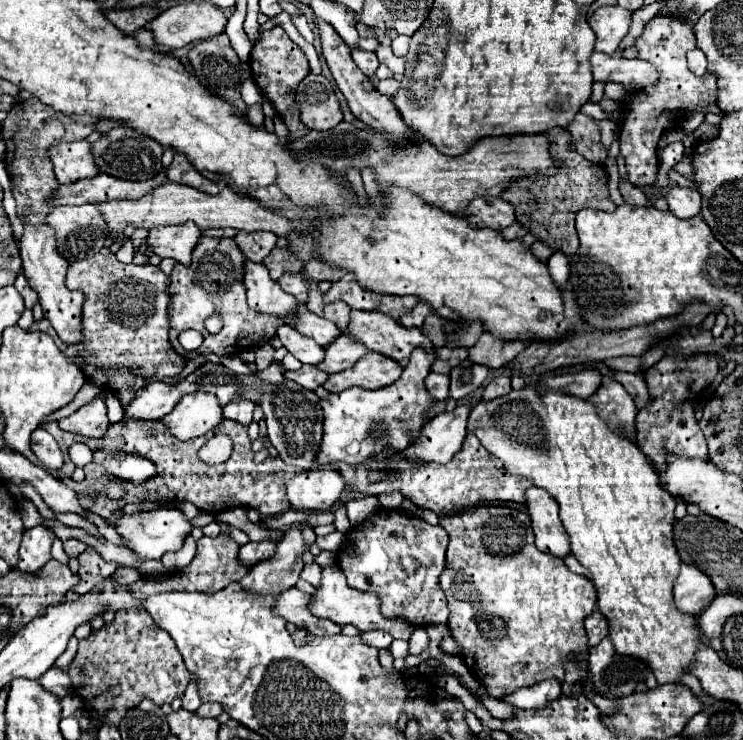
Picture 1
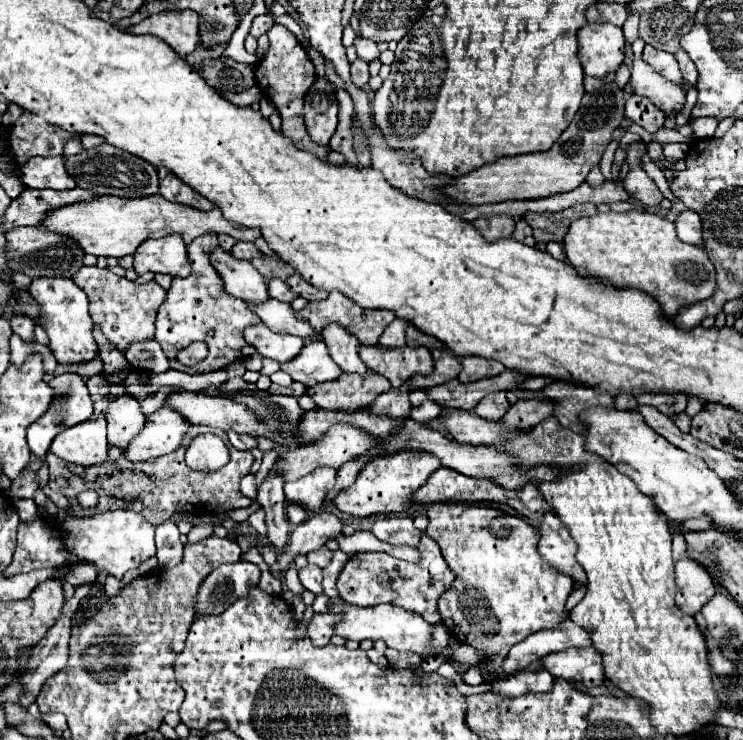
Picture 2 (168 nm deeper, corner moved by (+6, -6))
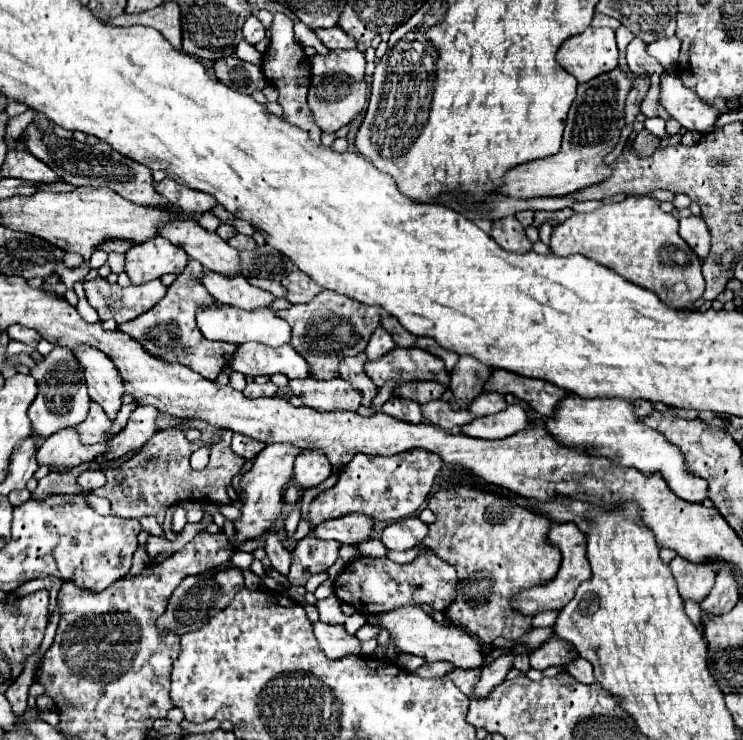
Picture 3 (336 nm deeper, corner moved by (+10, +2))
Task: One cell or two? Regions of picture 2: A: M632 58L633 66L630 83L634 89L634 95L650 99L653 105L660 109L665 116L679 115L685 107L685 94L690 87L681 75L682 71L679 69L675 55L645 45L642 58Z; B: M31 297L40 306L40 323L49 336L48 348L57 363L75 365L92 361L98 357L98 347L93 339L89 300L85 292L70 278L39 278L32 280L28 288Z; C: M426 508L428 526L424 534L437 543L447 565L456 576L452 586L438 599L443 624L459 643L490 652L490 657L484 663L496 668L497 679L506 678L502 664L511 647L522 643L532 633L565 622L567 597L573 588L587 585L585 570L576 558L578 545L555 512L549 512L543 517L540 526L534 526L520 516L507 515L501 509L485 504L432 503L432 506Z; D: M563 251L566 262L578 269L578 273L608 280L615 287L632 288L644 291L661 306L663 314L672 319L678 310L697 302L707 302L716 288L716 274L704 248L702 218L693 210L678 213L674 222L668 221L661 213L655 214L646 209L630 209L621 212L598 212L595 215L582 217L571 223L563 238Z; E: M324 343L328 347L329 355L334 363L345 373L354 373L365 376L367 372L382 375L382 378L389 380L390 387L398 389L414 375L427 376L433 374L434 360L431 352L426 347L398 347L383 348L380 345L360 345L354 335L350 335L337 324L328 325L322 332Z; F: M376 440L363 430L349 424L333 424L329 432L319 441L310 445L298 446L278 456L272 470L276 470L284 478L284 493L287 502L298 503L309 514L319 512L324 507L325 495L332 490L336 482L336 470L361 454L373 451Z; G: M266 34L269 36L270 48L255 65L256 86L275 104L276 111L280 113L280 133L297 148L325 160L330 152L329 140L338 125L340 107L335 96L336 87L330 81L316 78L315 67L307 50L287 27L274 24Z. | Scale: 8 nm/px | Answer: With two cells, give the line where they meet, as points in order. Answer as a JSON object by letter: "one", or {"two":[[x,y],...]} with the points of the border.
{"A":{"two":[[641,60],[644,60],[658,73],[672,82],[680,83],[686,90]]},"B":"one","C":{"two":[[538,526],[538,553],[546,562],[566,574],[572,580],[573,587]]},"D":{"two":[[674,221],[675,233],[680,240],[703,247]]},"E":{"two":[[360,345],[358,351],[359,358],[369,370]]},"F":{"two":[[336,469],[328,465],[320,466],[295,480],[284,482]]},"G":{"two":[[317,79],[305,93],[303,99],[303,122],[310,138],[316,143],[327,146]]}}

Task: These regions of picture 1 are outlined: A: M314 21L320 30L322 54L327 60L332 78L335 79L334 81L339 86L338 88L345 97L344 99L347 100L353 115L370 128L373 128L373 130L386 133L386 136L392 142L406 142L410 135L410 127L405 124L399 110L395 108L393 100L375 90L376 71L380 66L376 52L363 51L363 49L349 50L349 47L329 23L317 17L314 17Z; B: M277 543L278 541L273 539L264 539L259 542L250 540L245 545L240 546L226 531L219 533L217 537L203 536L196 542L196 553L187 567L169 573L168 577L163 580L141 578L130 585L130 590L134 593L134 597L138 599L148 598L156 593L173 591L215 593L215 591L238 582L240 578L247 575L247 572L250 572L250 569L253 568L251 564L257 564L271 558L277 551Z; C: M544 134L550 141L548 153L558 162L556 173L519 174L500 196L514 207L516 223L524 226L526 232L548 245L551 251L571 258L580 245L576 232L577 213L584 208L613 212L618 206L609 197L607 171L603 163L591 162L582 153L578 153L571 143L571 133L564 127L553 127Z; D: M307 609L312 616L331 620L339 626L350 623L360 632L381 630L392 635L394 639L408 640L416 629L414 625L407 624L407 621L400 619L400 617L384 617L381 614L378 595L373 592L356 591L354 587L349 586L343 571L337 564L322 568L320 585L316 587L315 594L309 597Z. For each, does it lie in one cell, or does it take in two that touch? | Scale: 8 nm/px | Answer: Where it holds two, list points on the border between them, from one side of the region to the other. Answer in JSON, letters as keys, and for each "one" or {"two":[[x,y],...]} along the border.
{"A":{"two":[[351,50],[350,56],[354,64],[373,81]]},"B":{"two":[[240,546],[238,549],[239,559],[242,562],[251,563]]},"C":"one","D":"one"}

